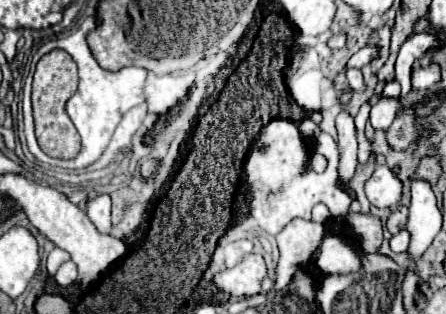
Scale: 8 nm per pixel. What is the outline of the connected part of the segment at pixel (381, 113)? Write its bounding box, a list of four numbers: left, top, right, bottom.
[369,97,404,129]

